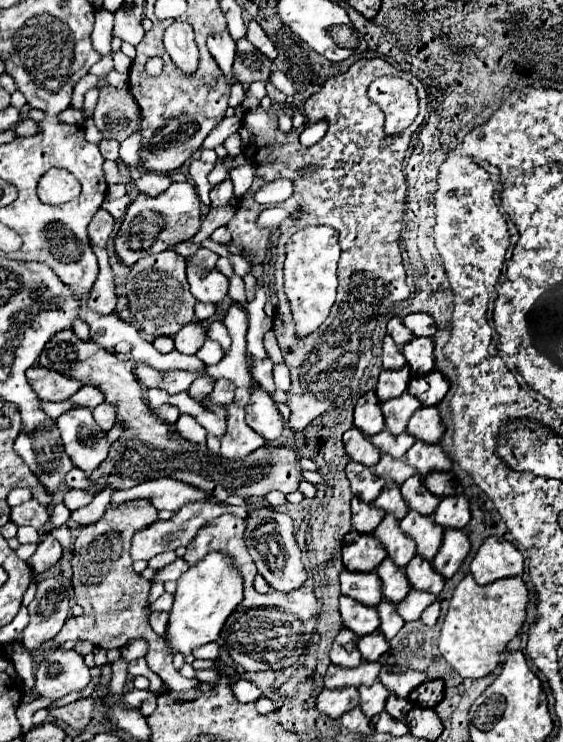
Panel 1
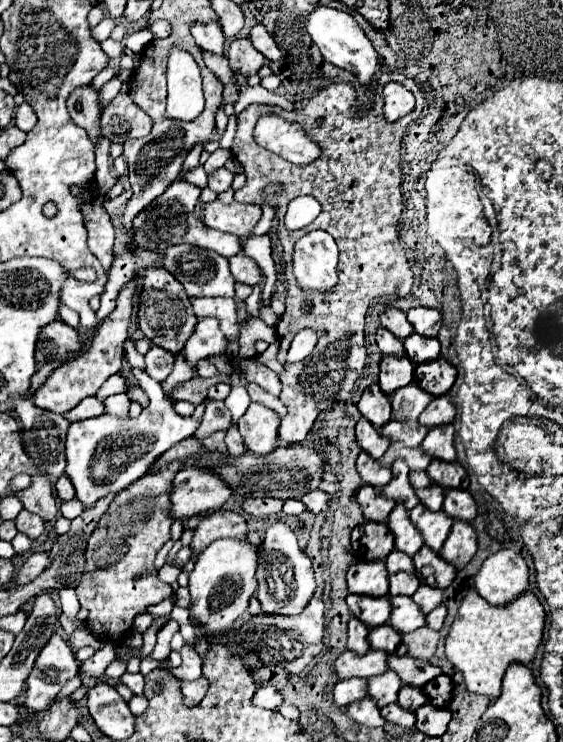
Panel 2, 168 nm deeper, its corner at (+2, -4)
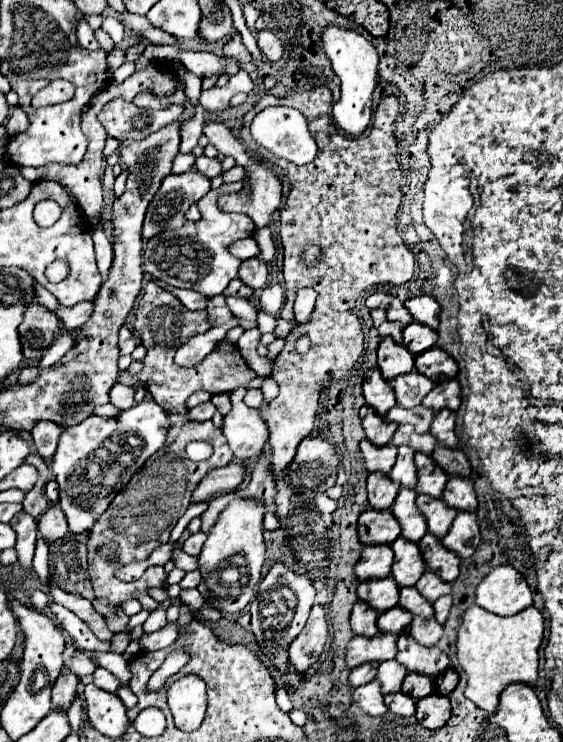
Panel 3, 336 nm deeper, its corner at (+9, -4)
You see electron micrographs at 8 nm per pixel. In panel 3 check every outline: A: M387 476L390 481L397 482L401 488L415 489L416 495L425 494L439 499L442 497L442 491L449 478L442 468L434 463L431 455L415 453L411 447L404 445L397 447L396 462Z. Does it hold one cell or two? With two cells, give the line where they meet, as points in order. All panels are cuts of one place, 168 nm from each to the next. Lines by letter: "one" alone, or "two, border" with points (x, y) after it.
A: two, border (415, 453), (413, 455), (416, 469), (415, 488)

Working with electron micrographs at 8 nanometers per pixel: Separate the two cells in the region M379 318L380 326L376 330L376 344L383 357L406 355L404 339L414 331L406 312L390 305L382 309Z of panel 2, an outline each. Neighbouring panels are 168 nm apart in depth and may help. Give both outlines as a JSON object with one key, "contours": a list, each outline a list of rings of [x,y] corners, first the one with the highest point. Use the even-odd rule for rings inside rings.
{"contours":[[[[387,306],[382,309],[380,313],[380,325],[385,326],[387,330],[390,330],[394,336],[404,340],[413,333],[413,324],[409,322],[406,312],[394,306]]],[[[380,325],[376,330],[376,344],[378,344],[378,348],[383,354],[383,357],[400,357],[406,355],[404,340],[394,336],[394,334],[392,334],[390,330],[387,330],[383,325]]]]}

